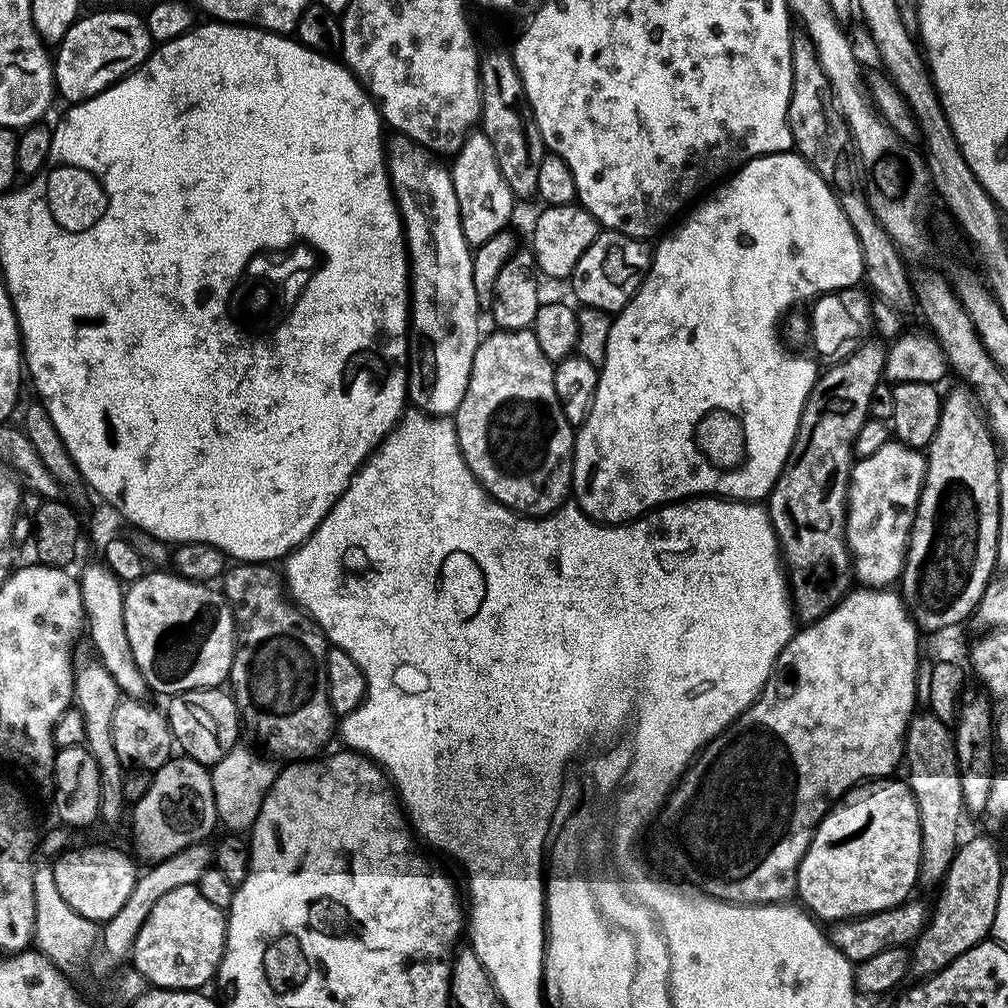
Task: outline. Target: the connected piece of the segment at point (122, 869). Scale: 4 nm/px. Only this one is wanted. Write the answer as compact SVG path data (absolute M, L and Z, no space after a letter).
M106 846L67 849L52 864L59 893L80 915L97 924L107 923L122 910L136 885L138 867L134 864L135 859L129 856Z

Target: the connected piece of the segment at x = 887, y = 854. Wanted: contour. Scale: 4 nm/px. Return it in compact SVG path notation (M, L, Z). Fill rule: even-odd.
M872 778L844 793L820 819L810 846L796 868L795 895L817 921L835 922L867 916L902 904L913 895L920 874L918 802L903 779Z

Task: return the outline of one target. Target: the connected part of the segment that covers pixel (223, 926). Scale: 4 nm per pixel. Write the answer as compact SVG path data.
M195 884L178 886L170 894L162 894L150 910L146 922L138 930L138 938L132 947L130 964L137 973L144 976L149 985L157 988L178 988L181 990L200 990L207 980L211 981L220 968L220 959L224 957L224 941L228 939L228 926L225 913L214 906L196 889Z

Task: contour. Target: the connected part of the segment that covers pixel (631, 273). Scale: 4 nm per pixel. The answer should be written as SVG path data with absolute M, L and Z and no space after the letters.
M611 230L601 231L596 241L578 258L570 277L572 292L586 308L597 308L609 314L621 312L630 298L640 289L648 267L652 265L652 252L643 239Z

